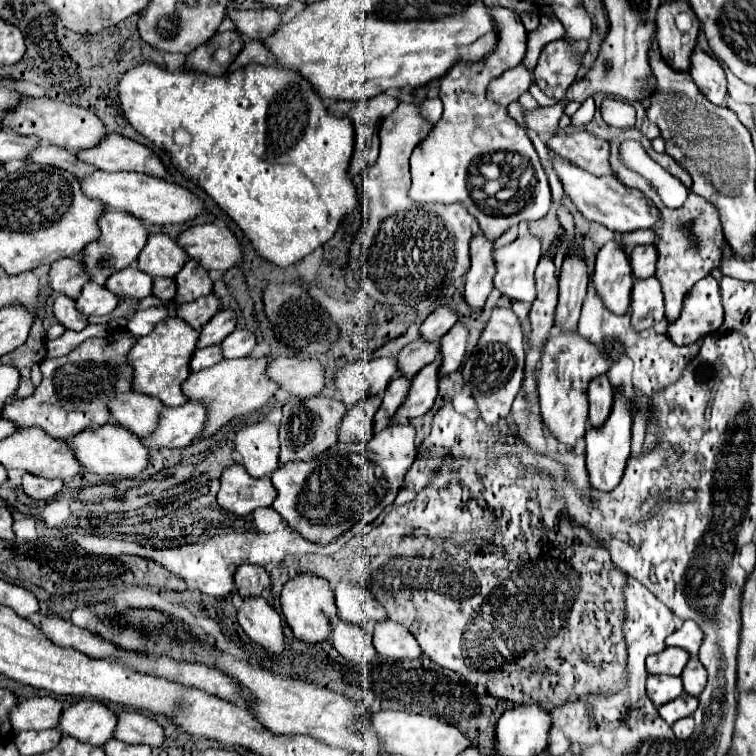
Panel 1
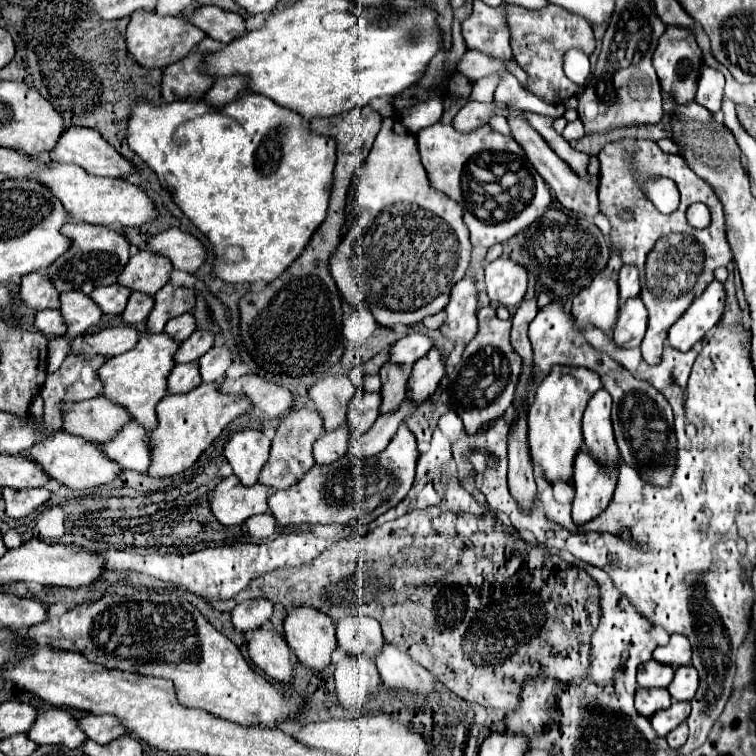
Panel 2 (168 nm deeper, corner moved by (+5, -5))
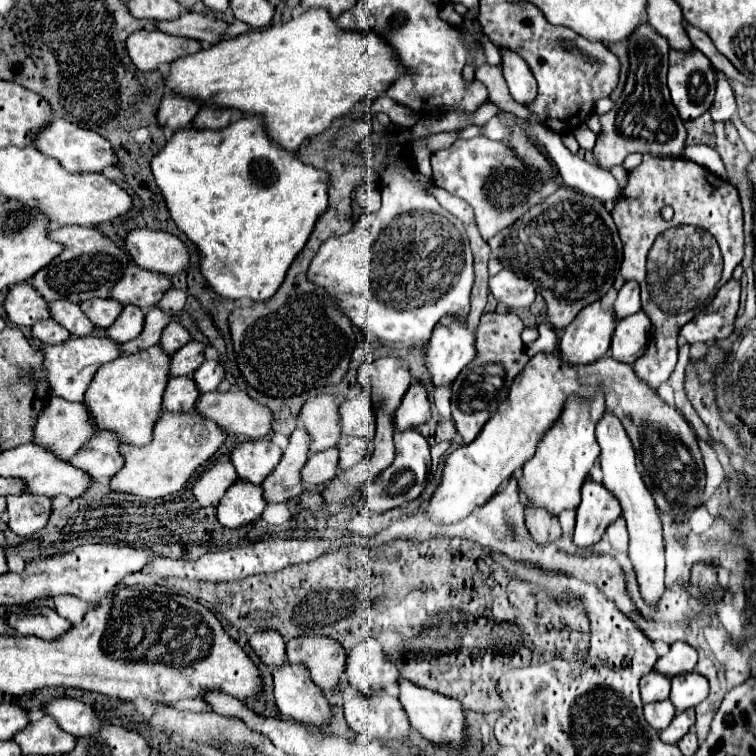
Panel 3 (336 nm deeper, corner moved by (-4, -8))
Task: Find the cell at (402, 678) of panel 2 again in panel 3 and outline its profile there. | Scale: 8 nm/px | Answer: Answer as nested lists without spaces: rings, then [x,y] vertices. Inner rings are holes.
[[[400,678],[400,704],[406,710],[410,724],[416,732],[420,732],[422,738],[440,744],[440,746],[454,746],[454,744],[464,744],[466,742],[466,722],[464,722],[464,712],[462,704],[458,700],[446,698],[438,692],[420,688],[408,680]]]

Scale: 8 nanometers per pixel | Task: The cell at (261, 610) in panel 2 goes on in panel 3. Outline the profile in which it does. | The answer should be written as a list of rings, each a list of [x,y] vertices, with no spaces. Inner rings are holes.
[[[254,632],[250,636],[250,646],[268,666],[280,666],[286,662],[286,644],[278,632]]]

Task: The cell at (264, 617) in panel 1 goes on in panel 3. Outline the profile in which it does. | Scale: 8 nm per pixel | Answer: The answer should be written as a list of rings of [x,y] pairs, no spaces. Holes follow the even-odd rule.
[[[286,662],[272,670],[272,676],[278,710],[286,718],[312,724],[324,732],[332,718],[332,708],[322,696],[322,690],[310,680],[304,666],[292,666]]]

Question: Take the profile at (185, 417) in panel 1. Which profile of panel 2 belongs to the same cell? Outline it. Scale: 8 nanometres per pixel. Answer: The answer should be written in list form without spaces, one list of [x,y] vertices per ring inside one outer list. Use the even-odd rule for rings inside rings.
[[[131,421],[119,431],[119,435],[113,441],[101,447],[123,469],[147,471],[147,465],[151,465],[149,457],[151,449],[147,449],[147,433],[149,431],[145,431],[143,425],[135,425],[135,421]]]

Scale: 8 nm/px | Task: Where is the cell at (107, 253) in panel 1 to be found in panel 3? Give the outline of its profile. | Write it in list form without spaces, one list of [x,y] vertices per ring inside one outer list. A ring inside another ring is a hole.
[[[62,226],[52,230],[48,238],[60,242],[64,250],[60,256],[56,256],[56,260],[52,260],[52,264],[44,266],[40,272],[36,272],[34,278],[30,278],[30,284],[36,288],[36,292],[40,292],[40,296],[44,296],[46,302],[64,298],[78,304],[92,298],[106,298],[130,262],[124,250],[120,250],[112,240],[94,228]]]

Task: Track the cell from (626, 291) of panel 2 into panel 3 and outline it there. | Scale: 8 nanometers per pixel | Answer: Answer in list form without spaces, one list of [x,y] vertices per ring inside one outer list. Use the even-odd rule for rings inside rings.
[[[626,282],[620,290],[618,290],[618,296],[616,296],[616,302],[612,306],[612,312],[614,312],[614,318],[616,320],[622,320],[626,316],[632,316],[640,310],[640,288],[636,282]]]

